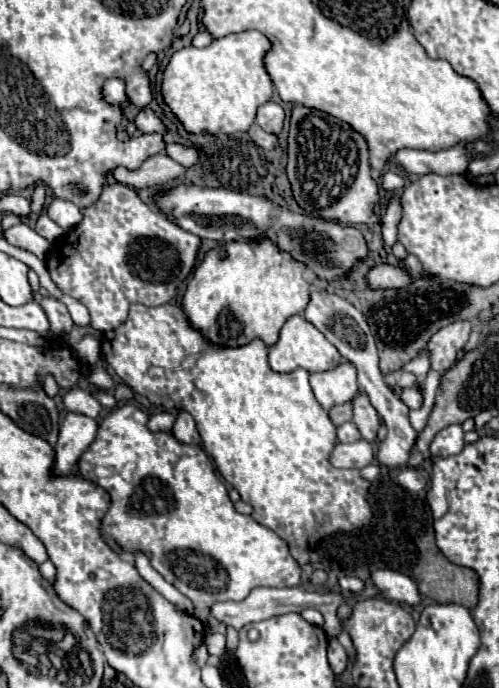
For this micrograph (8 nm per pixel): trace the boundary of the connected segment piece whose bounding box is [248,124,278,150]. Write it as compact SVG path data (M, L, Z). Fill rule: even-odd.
M256 124L250 126L248 134L250 134L250 138L252 138L260 148L266 148L266 150L272 150L272 148L276 146L276 140L278 140L274 134L268 134L268 132L260 130L260 126L256 126Z

